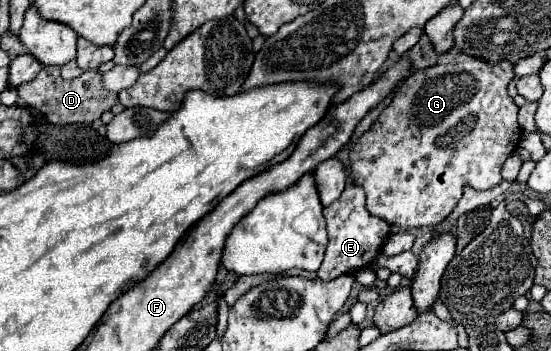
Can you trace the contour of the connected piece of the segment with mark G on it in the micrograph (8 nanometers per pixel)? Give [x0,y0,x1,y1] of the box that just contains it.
[349,48,521,228]

